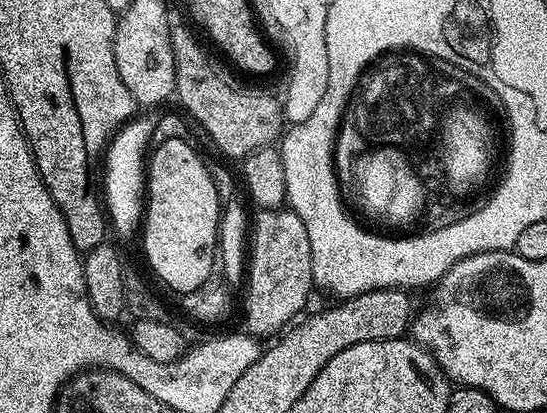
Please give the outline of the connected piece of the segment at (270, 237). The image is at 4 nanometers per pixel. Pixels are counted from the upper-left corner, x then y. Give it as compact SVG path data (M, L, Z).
M266 208L259 214L262 215L254 222L254 239L248 242L244 330L262 340L265 334L277 335L303 313L301 310L305 308L310 290L313 291L315 285L312 276L312 244L308 244L308 228L304 228L304 220L300 220L300 216L296 216L296 212L289 208Z

